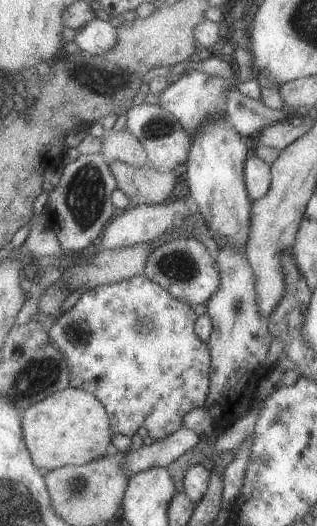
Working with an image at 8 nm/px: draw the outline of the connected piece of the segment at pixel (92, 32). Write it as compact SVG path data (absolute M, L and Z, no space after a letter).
M95 18L85 28L75 29L75 42L82 51L95 55L107 54L111 48L119 44L119 30L111 22Z

